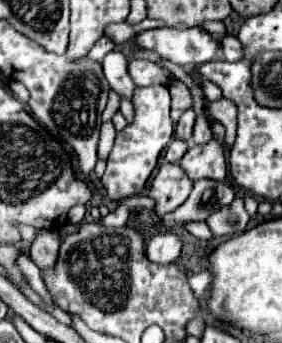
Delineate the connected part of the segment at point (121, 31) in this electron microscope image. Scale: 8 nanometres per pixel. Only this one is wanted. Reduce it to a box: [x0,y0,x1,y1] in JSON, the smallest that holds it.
[105,22,137,44]

